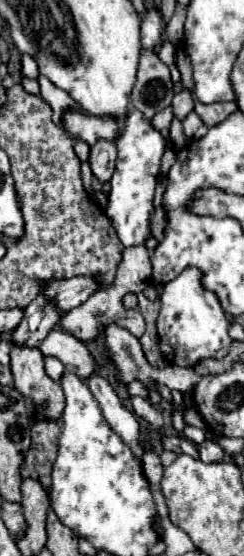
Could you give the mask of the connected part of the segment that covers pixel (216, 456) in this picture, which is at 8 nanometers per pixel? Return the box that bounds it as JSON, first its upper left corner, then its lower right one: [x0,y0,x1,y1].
[199,440,225,462]

